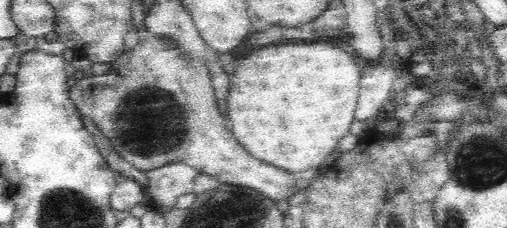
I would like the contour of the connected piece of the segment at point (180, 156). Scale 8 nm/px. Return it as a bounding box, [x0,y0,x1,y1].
[71,26,297,199]

